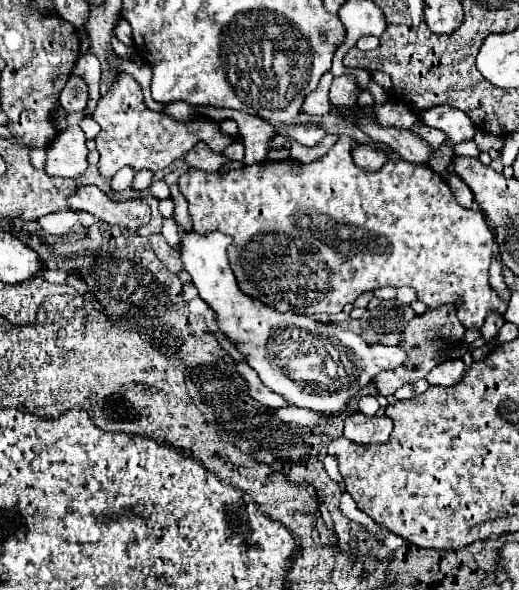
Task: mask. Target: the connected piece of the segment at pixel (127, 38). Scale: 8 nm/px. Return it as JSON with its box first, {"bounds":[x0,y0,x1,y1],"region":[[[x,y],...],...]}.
{"bounds":[114,18,134,46],"region":[[[119,18],[114,28],[114,33],[126,46],[132,46],[134,44],[131,26],[124,18]]]}

